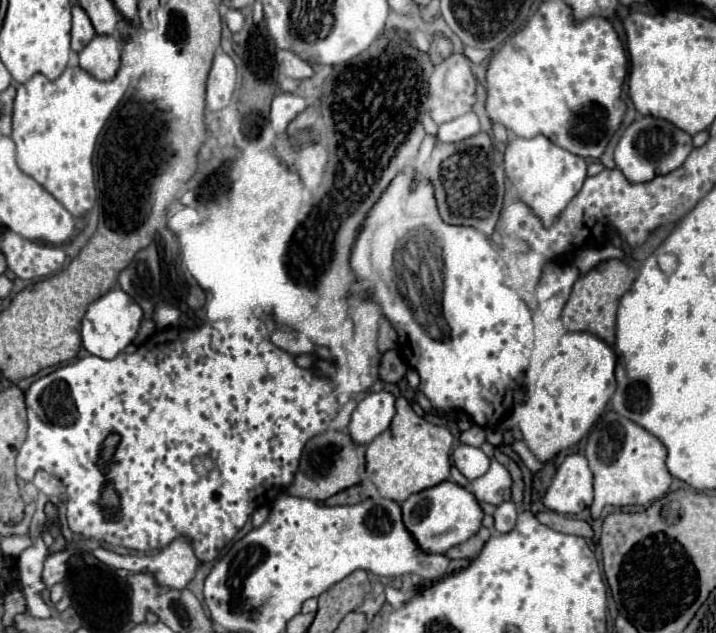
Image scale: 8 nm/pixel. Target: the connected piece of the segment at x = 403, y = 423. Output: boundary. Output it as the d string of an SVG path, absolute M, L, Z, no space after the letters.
M400 397L390 427L366 447L366 477L376 485L382 497L402 503L410 495L450 479L452 441L454 437L446 427L432 425L418 417L410 403Z

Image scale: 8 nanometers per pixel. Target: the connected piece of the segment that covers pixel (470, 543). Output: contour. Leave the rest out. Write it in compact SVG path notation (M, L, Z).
M480 527L480 531L478 533L474 533L466 543L462 543L460 547L456 545L456 547L452 547L448 553L446 553L446 557L448 559L462 559L462 557L476 557L480 551L482 551L482 547L486 545L486 541L490 539L490 531L486 529L486 527Z

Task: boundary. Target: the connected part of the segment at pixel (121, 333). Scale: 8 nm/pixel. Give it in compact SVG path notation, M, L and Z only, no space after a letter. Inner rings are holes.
M112 289L88 307L82 319L82 347L100 359L114 359L126 349L126 345L132 343L140 329L140 321L142 309L138 303L134 303L134 299L130 299L130 295L126 295L122 289Z

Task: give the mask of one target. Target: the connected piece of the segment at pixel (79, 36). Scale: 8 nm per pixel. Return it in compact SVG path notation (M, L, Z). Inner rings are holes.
M72 7L72 51L80 53L92 39L96 31L88 19L88 15L82 11L82 7Z

